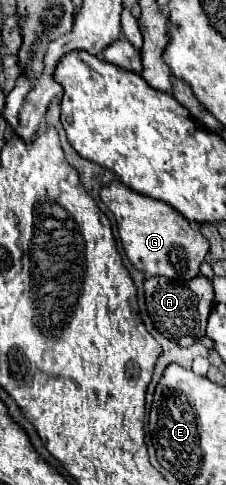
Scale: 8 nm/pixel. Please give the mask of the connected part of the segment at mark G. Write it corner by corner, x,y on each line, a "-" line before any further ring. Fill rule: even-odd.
119,180
101,190
101,200
117,220
119,236
129,262
147,278
165,276
173,280
191,280
199,274
199,266
209,252
209,242
175,208
133,192

